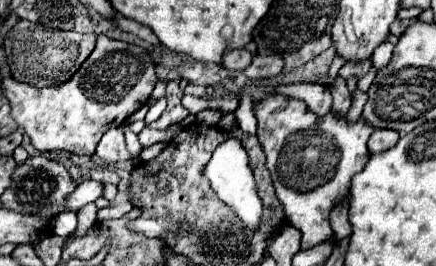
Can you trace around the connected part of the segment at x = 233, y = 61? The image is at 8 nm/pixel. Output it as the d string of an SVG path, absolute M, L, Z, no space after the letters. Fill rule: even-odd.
M226 50L222 54L222 66L228 70L244 70L252 60L252 54L248 50Z

